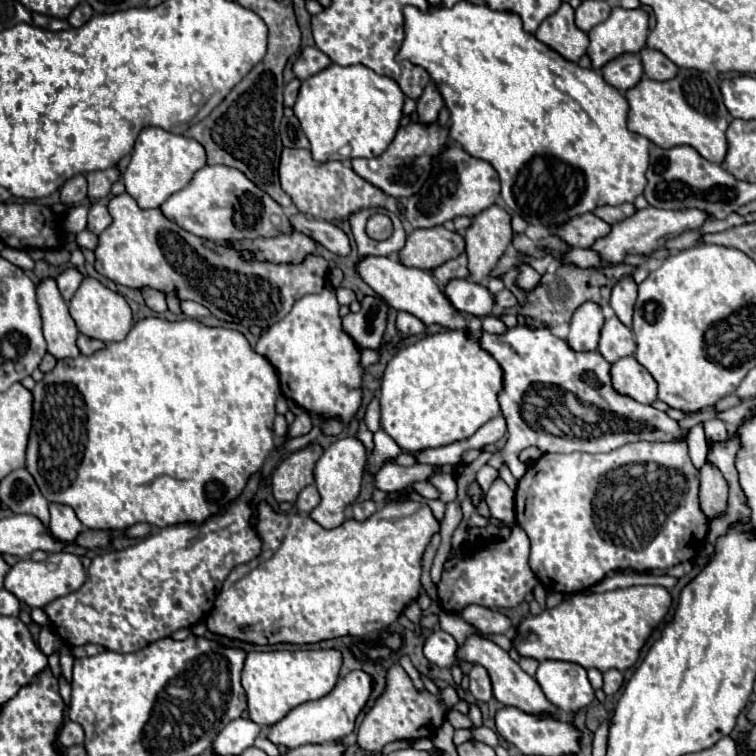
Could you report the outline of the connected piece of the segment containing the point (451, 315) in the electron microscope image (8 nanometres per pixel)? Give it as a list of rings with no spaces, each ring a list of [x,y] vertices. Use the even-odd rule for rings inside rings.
[[[367,257],[359,263],[359,275],[393,309],[407,311],[407,313],[415,315],[417,319],[421,319],[425,325],[439,325],[439,327],[451,329],[451,331],[457,331],[457,329],[467,331],[467,321],[465,321],[463,313],[459,313],[451,305],[451,301],[447,301],[445,293],[433,281],[429,271],[415,269],[415,267],[405,267],[399,261],[393,261],[391,257]]]

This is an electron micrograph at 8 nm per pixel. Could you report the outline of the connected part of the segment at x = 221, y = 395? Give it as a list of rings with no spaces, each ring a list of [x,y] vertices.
[[[161,317],[139,319],[127,337],[117,343],[107,343],[93,355],[79,355],[75,359],[59,359],[57,365],[43,375],[33,387],[33,425],[27,447],[27,469],[35,477],[41,493],[47,501],[65,503],[73,507],[79,521],[89,529],[115,529],[123,531],[135,523],[151,523],[155,527],[167,527],[183,521],[203,523],[207,517],[219,513],[225,505],[241,495],[247,479],[263,467],[265,457],[273,451],[273,419],[275,401],[281,395],[275,367],[259,353],[253,351],[247,337],[235,329],[207,327],[195,319],[167,321]]]

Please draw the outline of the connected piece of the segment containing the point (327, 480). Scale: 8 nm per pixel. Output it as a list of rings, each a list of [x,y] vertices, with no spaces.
[[[357,437],[337,439],[323,451],[321,459],[315,465],[315,485],[321,493],[321,503],[309,513],[313,521],[323,525],[325,529],[333,529],[345,521],[347,505],[353,503],[359,495],[365,461],[367,461],[367,451],[365,451],[365,445]]]

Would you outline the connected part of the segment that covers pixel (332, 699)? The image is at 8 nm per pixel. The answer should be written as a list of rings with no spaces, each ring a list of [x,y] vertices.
[[[351,671],[347,677],[337,681],[337,685],[333,687],[333,691],[329,695],[325,695],[317,701],[307,701],[303,705],[297,705],[295,709],[291,709],[291,713],[287,713],[287,717],[277,721],[275,725],[269,725],[265,731],[265,737],[271,743],[283,745],[287,749],[295,749],[295,747],[301,747],[307,743],[319,745],[319,743],[339,741],[341,737],[345,737],[353,731],[355,717],[363,709],[369,695],[371,695],[371,677],[363,671]]]

